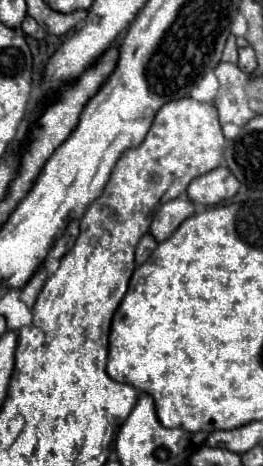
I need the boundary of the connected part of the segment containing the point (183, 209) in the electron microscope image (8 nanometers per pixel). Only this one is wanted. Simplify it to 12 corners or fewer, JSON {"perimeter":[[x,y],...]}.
{"perimeter":[[186,198],[162,204],[152,218],[150,236],[164,242],[192,214]]}

